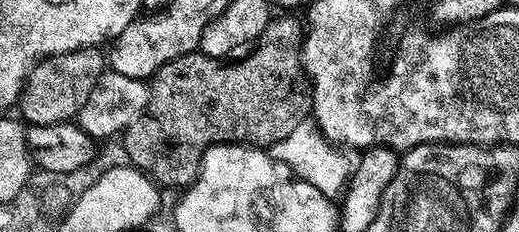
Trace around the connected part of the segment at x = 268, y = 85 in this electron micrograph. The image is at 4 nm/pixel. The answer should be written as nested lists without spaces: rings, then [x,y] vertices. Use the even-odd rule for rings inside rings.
[[[291,17],[274,18],[267,29],[273,29],[273,39],[277,41],[267,41],[271,37],[263,32],[256,46],[245,53],[250,55],[242,54],[238,63],[212,59],[200,53],[167,61],[167,65],[153,74],[153,97],[147,117],[137,119],[123,132],[125,155],[129,158],[126,160],[162,188],[184,189],[197,180],[205,150],[217,143],[244,143],[269,149],[274,143],[283,141],[291,129],[310,118],[313,110],[313,99],[275,97],[281,91],[281,81],[275,81],[279,79],[277,67],[281,71],[285,69],[279,59],[279,48],[283,43],[285,49],[287,27],[291,27]],[[235,89],[241,91],[237,95],[239,99],[233,99]],[[269,91],[273,97],[265,97]]]

